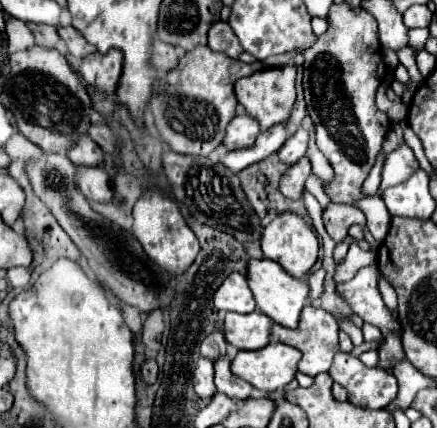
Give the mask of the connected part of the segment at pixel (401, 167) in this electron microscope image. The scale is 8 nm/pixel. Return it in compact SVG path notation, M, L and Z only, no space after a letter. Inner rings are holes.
M403 142L397 150L387 154L383 172L381 172L381 186L377 190L377 196L383 196L383 192L389 186L395 186L403 180L407 180L417 169L419 162L413 156L413 150Z

